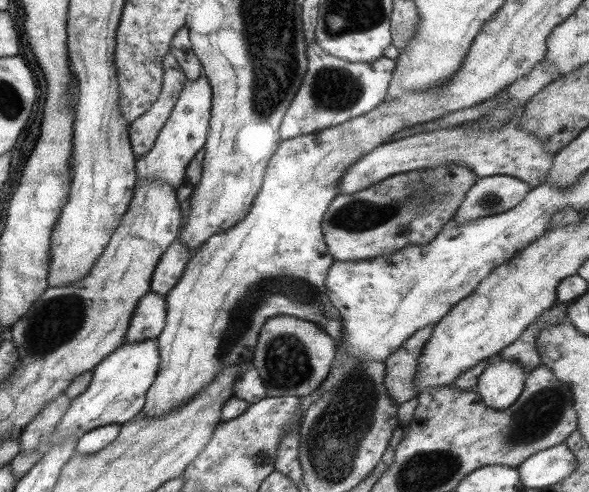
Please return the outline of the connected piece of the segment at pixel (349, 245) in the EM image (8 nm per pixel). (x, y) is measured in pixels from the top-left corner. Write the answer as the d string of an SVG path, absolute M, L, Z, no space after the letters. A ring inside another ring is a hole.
M441 163L433 168L397 173L355 193L337 194L320 221L329 255L335 261L369 260L405 245L432 240L441 226L455 216L462 197L476 178L462 165ZM417 197L429 197L429 204L427 198Z

